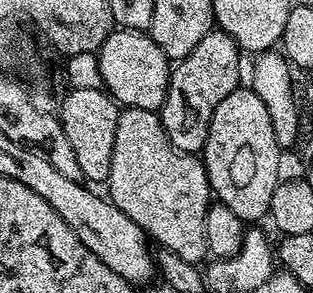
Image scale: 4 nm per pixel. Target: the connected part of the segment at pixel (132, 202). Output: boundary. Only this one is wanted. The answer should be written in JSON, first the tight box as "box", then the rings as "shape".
{"box":[105,107,213,265],"shape":[[[136,107],[120,110],[119,120],[117,121],[117,138],[113,141],[113,165],[111,166],[111,172],[105,187],[106,190],[111,190],[111,195],[109,194],[110,202],[115,203],[117,209],[121,209],[121,213],[125,213],[125,217],[129,217],[141,230],[146,231],[156,244],[169,249],[173,253],[177,253],[177,257],[185,257],[185,261],[196,265],[202,264],[203,258],[208,258],[209,252],[207,250],[207,242],[205,241],[205,217],[207,216],[207,210],[211,208],[213,202],[213,192],[207,180],[207,171],[203,168],[202,158],[198,154],[182,151],[172,145],[163,128],[163,120],[156,112],[137,109]]]}

